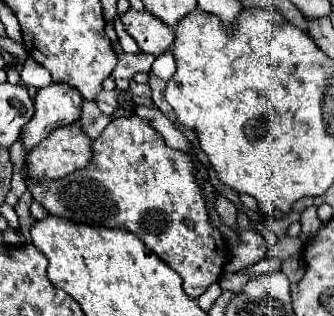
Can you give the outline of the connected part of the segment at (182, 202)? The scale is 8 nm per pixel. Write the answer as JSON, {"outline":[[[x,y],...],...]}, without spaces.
{"outline":[[[130,116],[130,118],[114,118],[108,124],[106,132],[102,132],[102,136],[94,142],[92,160],[86,168],[76,170],[74,174],[62,180],[52,182],[42,180],[28,184],[28,190],[48,210],[48,214],[90,226],[124,228],[136,234],[146,244],[146,248],[158,254],[172,270],[180,274],[180,278],[184,280],[182,284],[184,292],[196,300],[200,294],[206,292],[210,284],[218,282],[228,260],[224,238],[212,224],[206,208],[206,196],[202,188],[196,184],[196,172],[198,162],[194,160],[194,156],[168,148],[164,138],[152,128],[150,120]]]}

